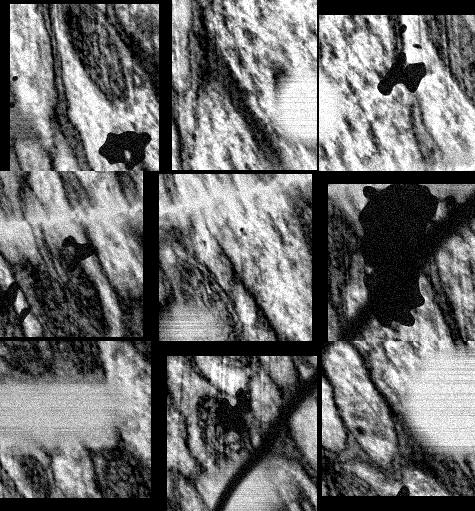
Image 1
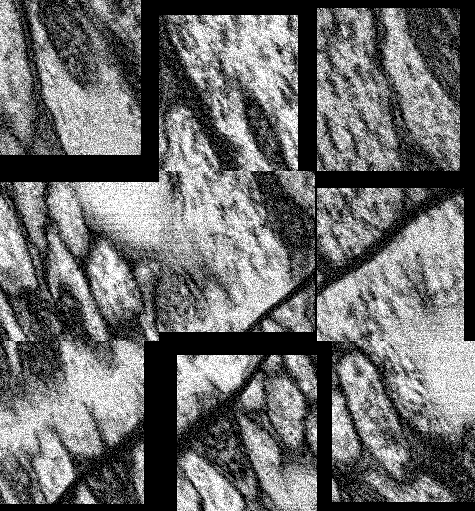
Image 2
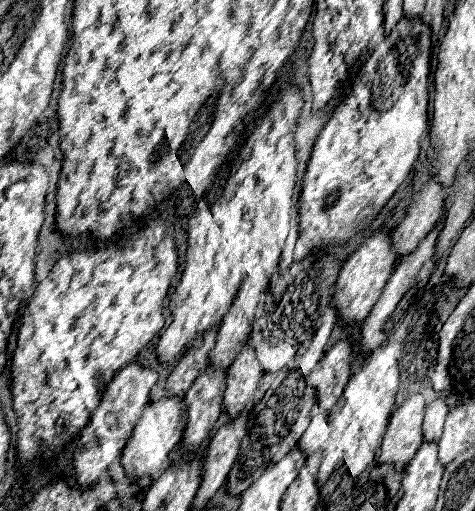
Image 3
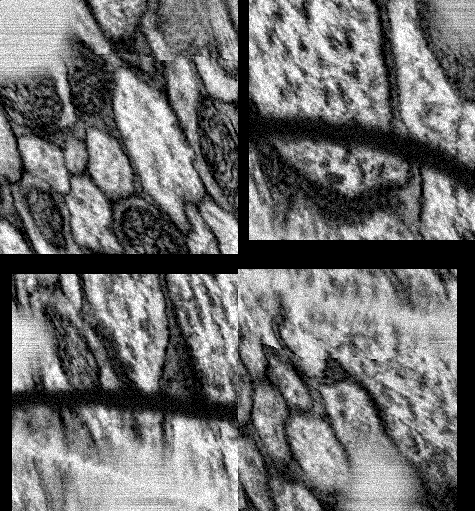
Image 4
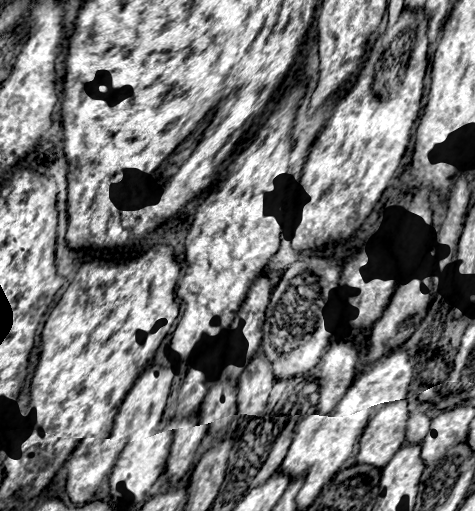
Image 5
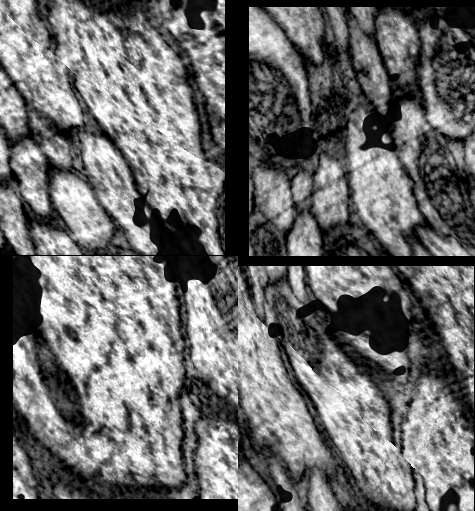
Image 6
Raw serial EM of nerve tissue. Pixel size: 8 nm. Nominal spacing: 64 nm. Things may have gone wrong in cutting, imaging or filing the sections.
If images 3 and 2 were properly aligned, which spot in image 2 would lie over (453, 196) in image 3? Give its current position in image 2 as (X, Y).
(38, 204)

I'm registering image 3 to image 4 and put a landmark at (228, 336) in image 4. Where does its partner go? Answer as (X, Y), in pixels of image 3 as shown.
(241, 62)

